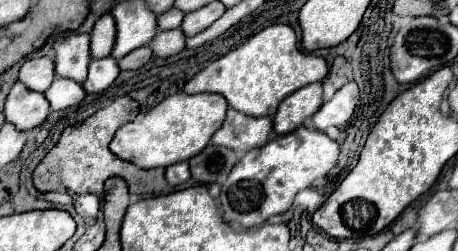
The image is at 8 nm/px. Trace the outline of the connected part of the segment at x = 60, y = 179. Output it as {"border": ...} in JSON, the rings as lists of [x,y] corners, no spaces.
{"border":[[[129,95],[115,99],[109,107],[99,109],[95,115],[85,119],[79,125],[63,129],[57,145],[45,155],[45,159],[37,165],[33,173],[33,183],[39,191],[55,191],[59,185],[65,189],[83,195],[83,193],[93,193],[99,199],[103,199],[103,183],[109,177],[123,177],[131,189],[131,193],[147,195],[147,193],[165,193],[167,191],[167,181],[165,181],[165,169],[151,169],[143,171],[137,165],[119,159],[109,151],[109,143],[115,135],[115,131],[125,125],[127,121],[133,121],[139,113],[137,101],[133,101]]]}

